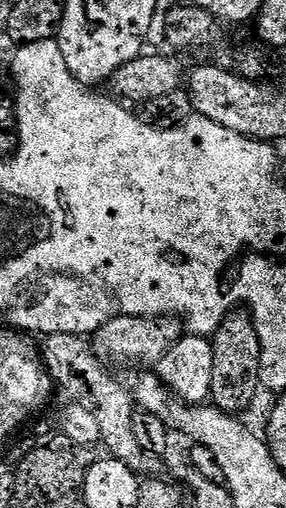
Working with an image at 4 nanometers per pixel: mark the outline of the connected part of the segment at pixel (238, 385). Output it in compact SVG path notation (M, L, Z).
M244 307L233 309L218 327L218 331L211 338L211 343L214 351L214 379L212 380L211 404L222 410L223 413L243 414L243 409L248 409L255 403L256 396L260 393L260 385L262 389L262 374L264 373L260 336L256 330L256 323L252 318L251 312Z

